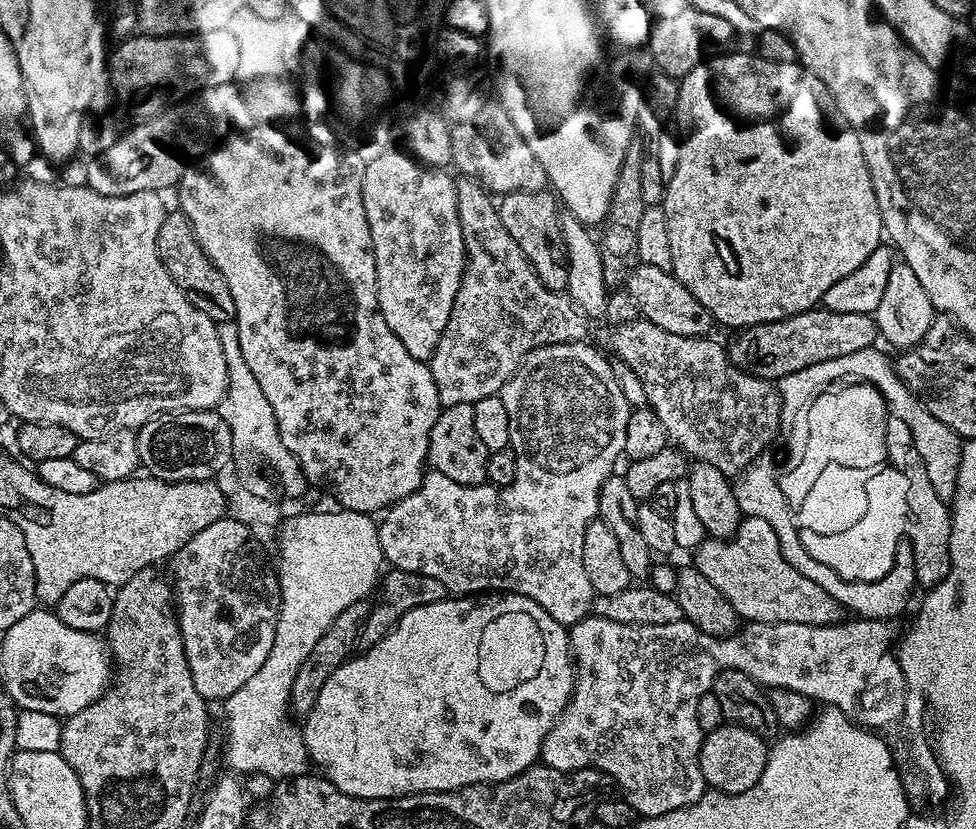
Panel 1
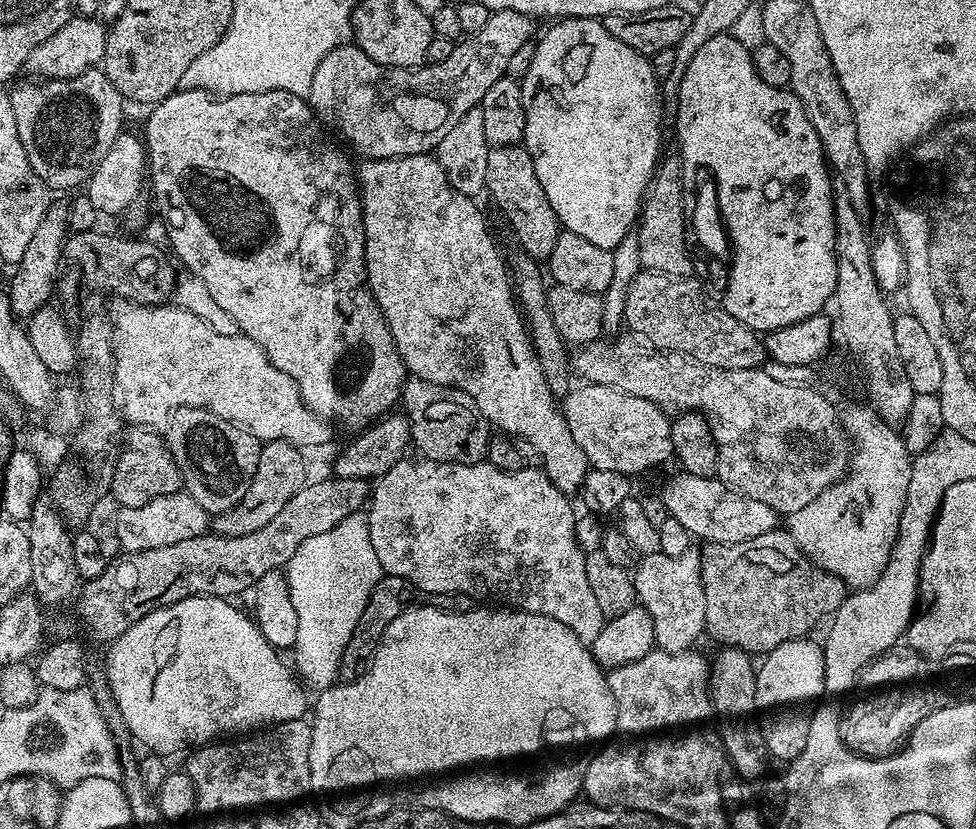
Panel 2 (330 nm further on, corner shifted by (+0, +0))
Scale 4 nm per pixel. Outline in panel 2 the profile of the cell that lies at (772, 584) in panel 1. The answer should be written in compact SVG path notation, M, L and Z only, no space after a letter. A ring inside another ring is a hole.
M652 550L639 557L631 573L636 587L639 607L646 609L654 622L656 648L661 652L687 652L699 636L705 635L704 581L706 573L700 569L700 556L689 550L677 557L670 557L659 550Z

